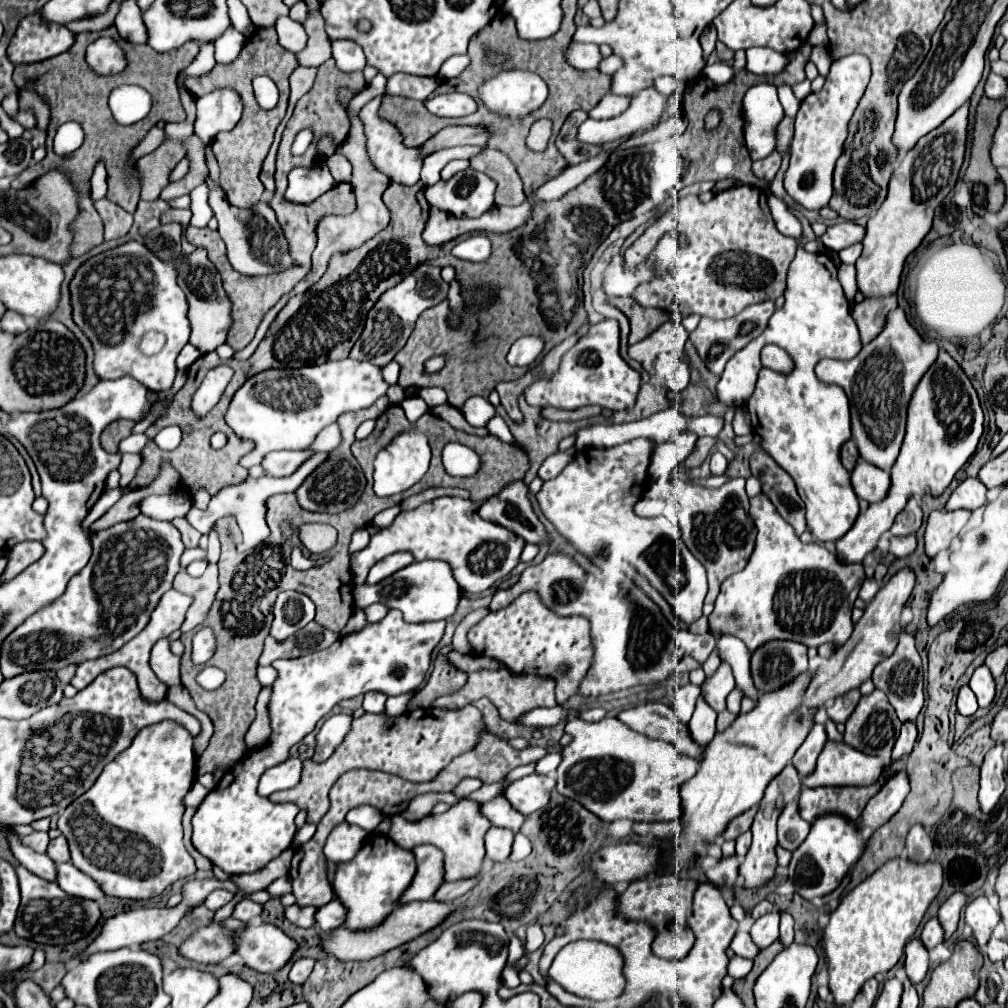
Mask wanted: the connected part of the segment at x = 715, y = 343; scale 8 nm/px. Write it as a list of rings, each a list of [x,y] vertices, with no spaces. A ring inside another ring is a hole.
[[[762,301],[762,303],[756,303],[752,307],[746,307],[742,313],[738,313],[736,317],[730,317],[726,321],[714,321],[714,319],[708,319],[708,317],[702,317],[698,327],[690,333],[690,341],[694,343],[700,359],[704,361],[704,365],[708,367],[708,371],[712,371],[714,375],[722,375],[724,371],[724,365],[728,363],[728,359],[744,349],[752,339],[756,339],[768,325],[768,319],[772,317],[774,313],[774,303],[772,301]]]

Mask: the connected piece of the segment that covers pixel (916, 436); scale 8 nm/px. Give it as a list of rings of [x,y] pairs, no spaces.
[[[942,351],[936,363],[922,377],[920,385],[908,407],[906,437],[900,455],[890,471],[890,489],[880,503],[872,503],[858,515],[852,529],[836,541],[836,553],[844,563],[862,563],[862,559],[876,549],[876,543],[884,531],[888,531],[896,515],[906,507],[912,495],[940,497],[954,479],[956,471],[972,457],[980,435],[984,431],[984,413],[980,409],[978,395],[960,369],[960,365]]]

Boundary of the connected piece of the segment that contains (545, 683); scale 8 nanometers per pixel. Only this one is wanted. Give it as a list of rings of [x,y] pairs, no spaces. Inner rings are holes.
[[[500,667],[496,671],[490,669],[482,669],[482,671],[474,671],[468,675],[468,681],[462,689],[458,689],[452,695],[444,695],[438,697],[436,701],[432,701],[432,707],[440,707],[440,709],[460,709],[472,701],[478,701],[480,697],[488,697],[496,709],[500,711],[500,717],[508,723],[516,723],[524,713],[536,709],[536,707],[556,707],[556,699],[554,699],[554,681],[548,677],[538,677],[538,675],[516,675],[512,671],[508,671],[506,667]]]

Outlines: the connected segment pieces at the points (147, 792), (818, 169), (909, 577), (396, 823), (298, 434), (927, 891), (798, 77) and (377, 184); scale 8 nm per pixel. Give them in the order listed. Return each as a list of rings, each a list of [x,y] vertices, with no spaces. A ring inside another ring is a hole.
[[[162,721],[140,729],[132,745],[110,761],[96,783],[60,815],[58,829],[68,839],[72,865],[92,877],[106,895],[122,899],[152,899],[174,881],[192,877],[196,865],[182,843],[180,819],[184,807],[180,801],[184,799],[184,793],[192,789],[196,777],[194,761],[192,735],[186,729],[180,729],[180,725],[174,725],[174,721]]]
[[[846,55],[834,61],[822,91],[810,93],[798,109],[796,133],[792,139],[790,167],[784,177],[784,187],[788,195],[806,209],[822,209],[832,197],[832,171],[836,159],[842,153],[844,139],[848,135],[848,121],[864,95],[870,79],[870,61],[864,55]]]
[[[902,569],[876,593],[876,597],[868,603],[862,619],[856,623],[852,637],[828,661],[822,661],[818,665],[814,679],[806,689],[804,709],[824,707],[826,701],[832,701],[838,693],[846,693],[848,689],[860,687],[862,681],[872,677],[872,669],[880,661],[884,661],[884,657],[890,657],[894,653],[900,635],[900,611],[904,609],[912,593],[912,587],[914,587],[912,569]]]
[[[460,801],[452,805],[446,813],[440,815],[432,813],[418,821],[408,821],[402,815],[392,815],[388,837],[392,837],[392,841],[396,841],[404,849],[412,849],[422,843],[436,845],[438,849],[444,851],[444,867],[446,867],[444,877],[448,881],[456,881],[480,873],[484,859],[484,835],[488,829],[490,829],[490,821],[486,817],[480,817],[480,803]]]
[[[342,359],[300,369],[266,369],[248,377],[234,393],[224,421],[240,439],[254,443],[254,449],[240,459],[240,465],[250,469],[260,465],[264,453],[306,449],[324,427],[338,419],[338,415],[366,409],[378,397],[386,395],[386,391],[388,385],[380,377],[380,367],[368,361]]]
[[[894,857],[884,867],[880,867],[868,881],[862,881],[852,893],[848,893],[836,911],[832,911],[828,925],[824,927],[824,943],[826,943],[826,955],[830,959],[830,991],[834,993],[836,1005],[848,1005],[854,1001],[856,993],[864,985],[864,981],[872,979],[876,973],[890,971],[902,957],[904,947],[908,939],[918,929],[928,905],[934,901],[934,897],[940,893],[944,883],[944,871],[938,861],[926,861],[916,863],[906,857]]]
[[[806,43],[802,45],[800,49],[788,53],[788,69],[784,69],[782,73],[778,75],[754,75],[750,71],[738,71],[734,75],[734,79],[726,85],[712,85],[710,81],[706,79],[698,79],[692,87],[692,91],[686,95],[686,101],[684,101],[684,113],[690,121],[686,133],[696,133],[696,137],[686,137],[686,145],[684,145],[684,165],[688,163],[688,167],[696,167],[694,171],[694,177],[696,181],[718,181],[718,179],[724,179],[724,177],[732,177],[740,183],[748,183],[748,185],[754,185],[754,187],[760,187],[760,189],[768,189],[768,183],[766,181],[772,181],[776,171],[780,169],[780,163],[782,163],[782,155],[778,151],[772,151],[768,157],[760,159],[760,161],[754,161],[752,165],[752,159],[748,157],[748,149],[744,145],[744,131],[742,131],[742,117],[740,117],[740,105],[742,105],[742,97],[744,93],[754,85],[754,83],[774,83],[776,87],[778,85],[794,85],[796,81],[804,81],[804,67],[806,63],[810,61],[810,51],[812,47]],[[710,109],[718,109],[720,111],[720,123],[716,129],[712,131],[706,131],[704,129],[704,117]],[[726,161],[726,163],[724,163]],[[754,177],[760,179],[766,179],[766,181],[760,181]]]
[[[352,117],[350,120],[350,129],[346,139],[341,142],[337,148],[332,141],[330,135],[326,135],[324,139],[320,139],[318,143],[318,153],[330,157],[330,153],[334,151],[340,152],[342,155],[346,155],[352,165],[352,177],[350,184],[352,186],[354,195],[356,195],[356,211],[350,213],[350,215],[328,215],[328,217],[322,217],[318,223],[316,223],[316,235],[318,235],[318,245],[312,253],[312,269],[310,269],[310,275],[304,277],[288,295],[294,295],[294,293],[302,293],[306,291],[312,283],[316,283],[324,271],[326,271],[326,265],[330,261],[330,257],[336,253],[336,251],[348,251],[348,249],[354,249],[358,245],[362,245],[364,241],[372,239],[376,233],[380,233],[388,221],[390,221],[390,211],[388,207],[384,205],[382,201],[382,193],[386,191],[386,187],[390,185],[390,179],[388,175],[380,173],[374,163],[370,161],[368,157],[368,151],[366,151],[366,137],[364,137],[364,131],[362,131],[362,121],[359,117]]]

